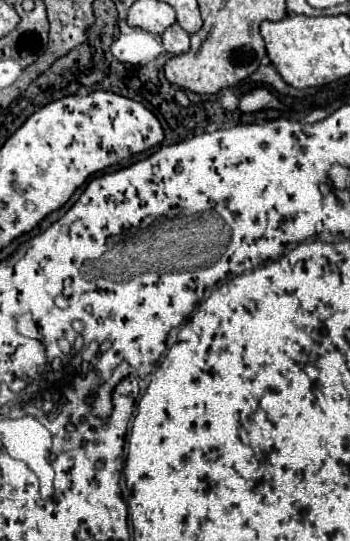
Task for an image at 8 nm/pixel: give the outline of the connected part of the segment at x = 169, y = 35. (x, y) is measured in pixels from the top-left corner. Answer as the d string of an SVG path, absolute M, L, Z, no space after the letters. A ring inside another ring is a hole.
M174 23L162 33L162 45L172 55L186 53L190 49L190 35L186 31L182 31L182 27L178 23Z

